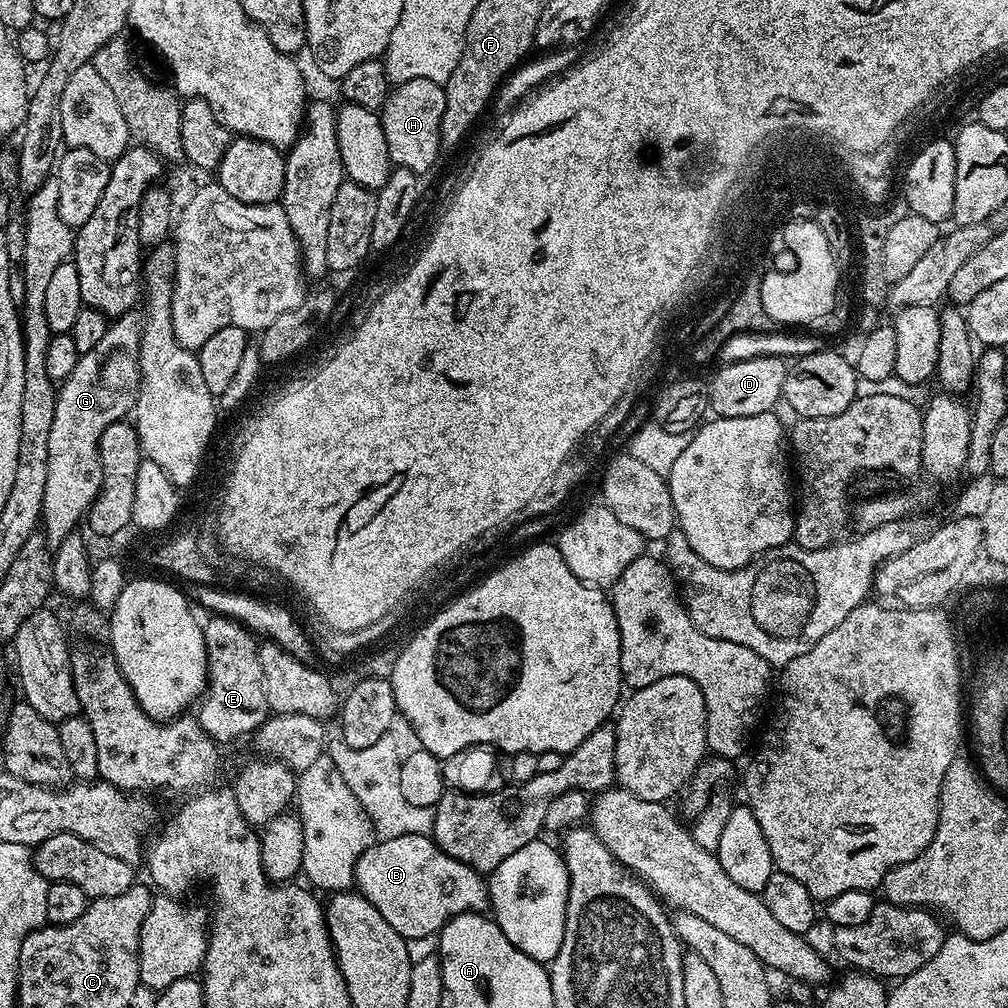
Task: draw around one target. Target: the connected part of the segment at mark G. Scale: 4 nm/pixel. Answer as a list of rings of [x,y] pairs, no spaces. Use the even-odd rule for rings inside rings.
[[[137,311],[113,319],[98,349],[81,353],[78,365],[70,374],[70,378],[61,383],[56,404],[54,423],[50,430],[50,442],[47,444],[48,468],[46,491],[43,494],[43,510],[41,512],[42,535],[49,549],[55,550],[63,540],[70,536],[78,520],[83,519],[85,512],[91,507],[101,486],[100,440],[102,431],[113,422],[125,419],[135,407],[136,395],[140,389],[139,346],[142,318]]]

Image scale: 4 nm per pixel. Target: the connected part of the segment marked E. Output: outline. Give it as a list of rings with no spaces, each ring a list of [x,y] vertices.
[[[217,614],[210,619],[213,620],[205,619],[202,624],[209,661],[206,691],[198,704],[200,726],[217,742],[236,740],[239,736],[251,737],[270,715],[260,644],[239,621]]]

